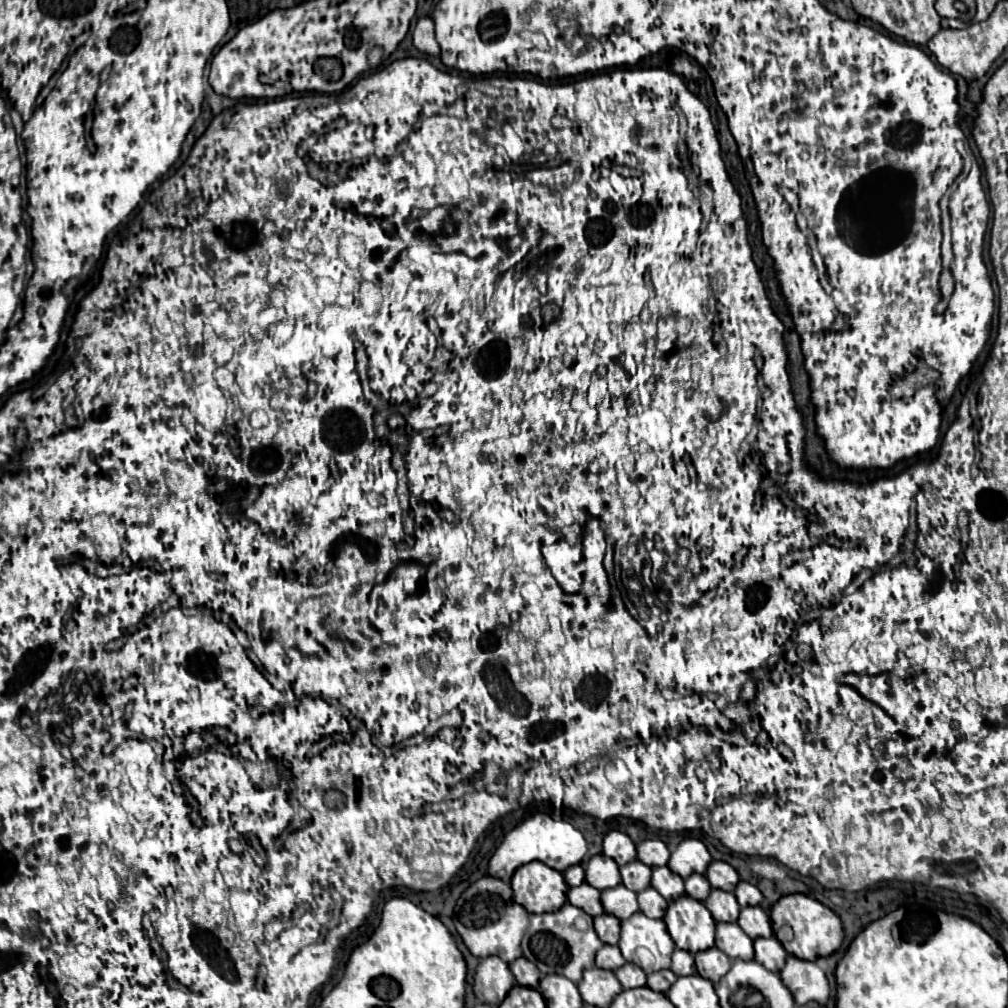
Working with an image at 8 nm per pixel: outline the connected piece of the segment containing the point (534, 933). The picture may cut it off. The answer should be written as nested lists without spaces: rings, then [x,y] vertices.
[[[565,903],[555,913],[531,915],[531,925],[523,937],[521,947],[523,947],[523,955],[531,959],[543,975],[559,973],[579,983],[579,979],[583,977],[583,971],[595,965],[595,953],[603,947],[603,941],[597,937],[593,929],[593,917],[589,917],[579,907]]]

